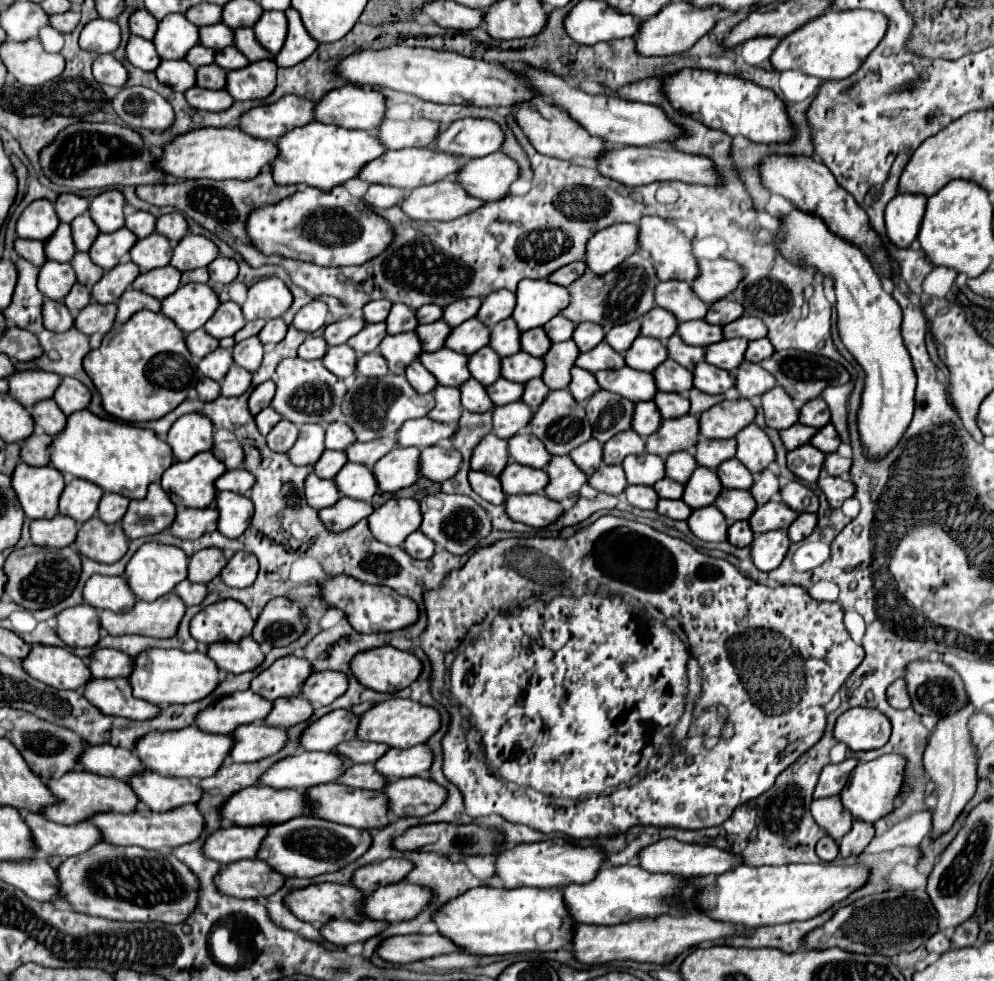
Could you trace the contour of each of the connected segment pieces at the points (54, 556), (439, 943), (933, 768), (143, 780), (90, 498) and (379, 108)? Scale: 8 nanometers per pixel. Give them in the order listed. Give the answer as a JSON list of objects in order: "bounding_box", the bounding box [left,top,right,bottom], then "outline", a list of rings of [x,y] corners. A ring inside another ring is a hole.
[{"bounding_box":[4,545,82,611],"outline":[[[36,545],[24,547],[24,549],[14,549],[6,563],[4,563],[4,573],[8,575],[8,585],[6,585],[6,595],[18,603],[24,609],[38,611],[52,607],[74,591],[80,573],[82,573],[82,563],[80,555],[72,547],[64,549],[42,549]]]},{"bounding_box":[378,933,462,963],"outline":[[[440,933],[390,937],[378,947],[378,955],[390,963],[424,961],[436,955],[448,955],[448,953],[460,953],[460,951],[462,949],[454,941],[450,941],[448,937],[442,937]]]},{"bounding_box":[924,705,976,837],"outline":[[[972,705],[944,717],[938,721],[938,727],[928,737],[928,747],[924,751],[924,767],[932,783],[936,785],[938,803],[932,811],[932,837],[940,837],[952,827],[956,817],[962,813],[964,805],[972,799],[976,791],[976,757],[970,745],[968,719],[972,715]]]},{"bounding_box":[130,771,204,813],"outline":[[[146,771],[140,777],[132,777],[130,787],[144,805],[158,813],[172,811],[186,803],[198,803],[204,795],[202,787],[192,779],[162,777],[152,771]]]},{"bounding_box":[60,479,104,523],"outline":[[[74,479],[72,483],[66,485],[60,497],[60,513],[72,517],[78,523],[84,523],[98,511],[102,495],[104,491],[98,485]]]},{"bounding_box":[316,85,386,133],"outline":[[[344,85],[316,103],[316,121],[376,133],[386,113],[386,97],[374,89]]]}]

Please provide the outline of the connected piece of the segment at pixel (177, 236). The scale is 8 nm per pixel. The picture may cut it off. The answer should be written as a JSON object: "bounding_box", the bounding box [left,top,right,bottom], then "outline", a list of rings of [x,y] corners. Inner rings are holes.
{"bounding_box":[156,211,188,243],"outline":[[[174,211],[174,213],[170,213],[170,215],[158,217],[156,231],[158,231],[160,235],[168,237],[172,243],[178,243],[178,241],[186,235],[186,231],[188,231],[188,223],[186,223],[186,219],[184,219],[182,213]]]}

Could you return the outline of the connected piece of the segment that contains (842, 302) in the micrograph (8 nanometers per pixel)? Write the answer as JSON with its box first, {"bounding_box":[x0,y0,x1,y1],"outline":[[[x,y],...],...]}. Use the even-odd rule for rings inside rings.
{"bounding_box":[778,209,916,457],"outline":[[[796,209],[790,215],[784,215],[782,233],[786,239],[778,241],[778,249],[788,261],[830,275],[834,281],[842,341],[866,371],[862,407],[858,411],[860,437],[868,449],[868,457],[884,457],[884,453],[888,453],[888,449],[892,449],[904,435],[914,409],[916,373],[912,373],[912,361],[900,337],[902,311],[892,295],[882,289],[880,277],[868,257],[854,245],[830,233],[820,217]]]}

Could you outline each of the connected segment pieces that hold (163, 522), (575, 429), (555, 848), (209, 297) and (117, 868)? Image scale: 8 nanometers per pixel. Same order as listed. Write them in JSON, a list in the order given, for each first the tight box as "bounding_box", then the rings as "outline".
[{"bounding_box":[122,483,176,539],"outline":[[[152,483],[148,487],[148,497],[128,507],[128,513],[122,519],[122,527],[128,539],[138,539],[168,529],[174,519],[176,505],[158,483]]]},{"bounding_box":[532,389,592,455],"outline":[[[562,389],[562,391],[550,391],[548,397],[544,399],[544,405],[538,407],[532,419],[532,433],[544,441],[546,449],[552,455],[568,455],[572,449],[580,447],[592,437],[592,427],[584,407],[572,397],[570,391]]]},{"bounding_box":[496,837,606,889],"outline":[[[560,837],[536,843],[520,843],[514,849],[504,849],[500,857],[496,857],[496,877],[500,877],[506,889],[514,887],[538,887],[552,889],[564,887],[570,883],[588,883],[602,869],[606,861],[606,851],[600,847],[580,847],[568,843]]]},{"bounding_box":[162,283,218,333],"outline":[[[188,283],[162,301],[162,313],[182,331],[190,333],[200,329],[214,315],[218,305],[218,295],[206,283]]]},{"bounding_box":[58,843,200,923],"outline":[[[110,843],[96,845],[96,849],[90,849],[88,853],[82,853],[80,857],[70,857],[58,867],[60,877],[60,889],[64,899],[78,911],[94,917],[114,919],[114,921],[160,921],[160,923],[184,923],[186,917],[194,911],[198,905],[198,891],[200,881],[198,877],[172,853],[160,853],[160,851],[146,851],[140,847],[116,847]]]}]

